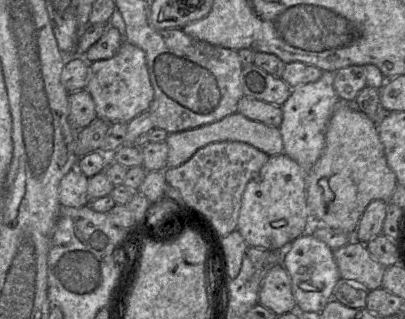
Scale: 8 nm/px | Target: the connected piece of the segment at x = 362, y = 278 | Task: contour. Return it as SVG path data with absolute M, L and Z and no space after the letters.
M352 239L346 245L333 250L333 255L341 279L367 291L382 287L386 267L371 256L365 244Z

